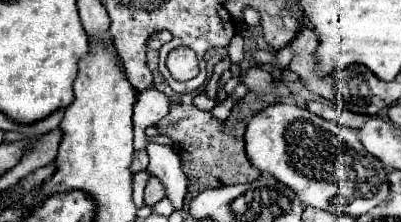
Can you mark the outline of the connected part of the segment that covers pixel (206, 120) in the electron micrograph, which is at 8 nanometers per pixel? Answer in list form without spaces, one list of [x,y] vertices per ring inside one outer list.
[[[157,31],[153,33],[153,37],[147,39],[147,67],[153,73],[153,85],[163,91],[169,101],[171,101],[171,109],[167,113],[167,117],[163,117],[157,125],[159,135],[167,135],[173,139],[173,151],[179,155],[181,159],[181,169],[187,177],[187,195],[185,201],[189,201],[193,195],[201,193],[203,189],[211,189],[211,187],[219,187],[219,185],[237,185],[237,183],[245,183],[245,181],[255,181],[261,173],[257,169],[253,169],[253,165],[249,163],[247,155],[245,155],[245,141],[243,141],[243,133],[245,133],[245,125],[237,121],[233,127],[225,127],[223,121],[215,119],[211,113],[199,111],[193,105],[193,95],[181,95],[175,93],[167,81],[163,79],[163,75],[157,69],[157,59],[159,59],[159,49],[163,43],[169,43],[173,39],[173,35],[169,31]]]

